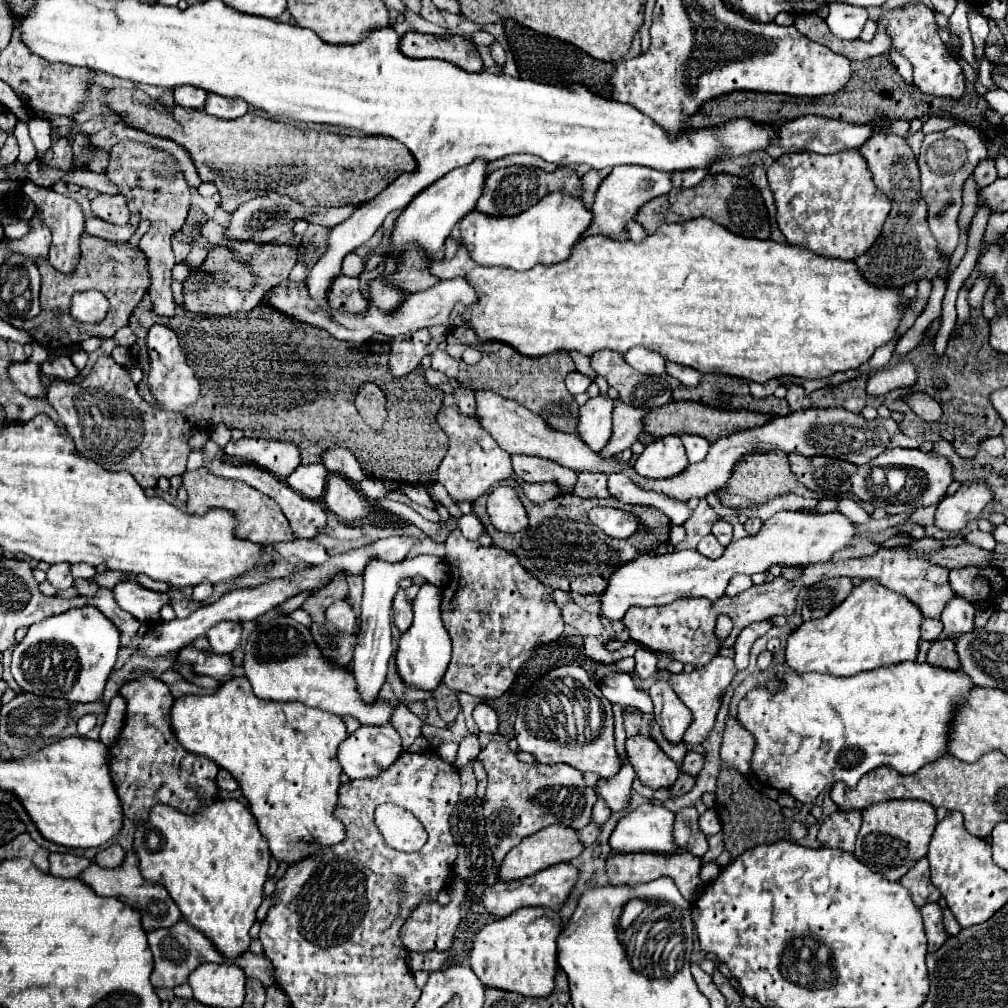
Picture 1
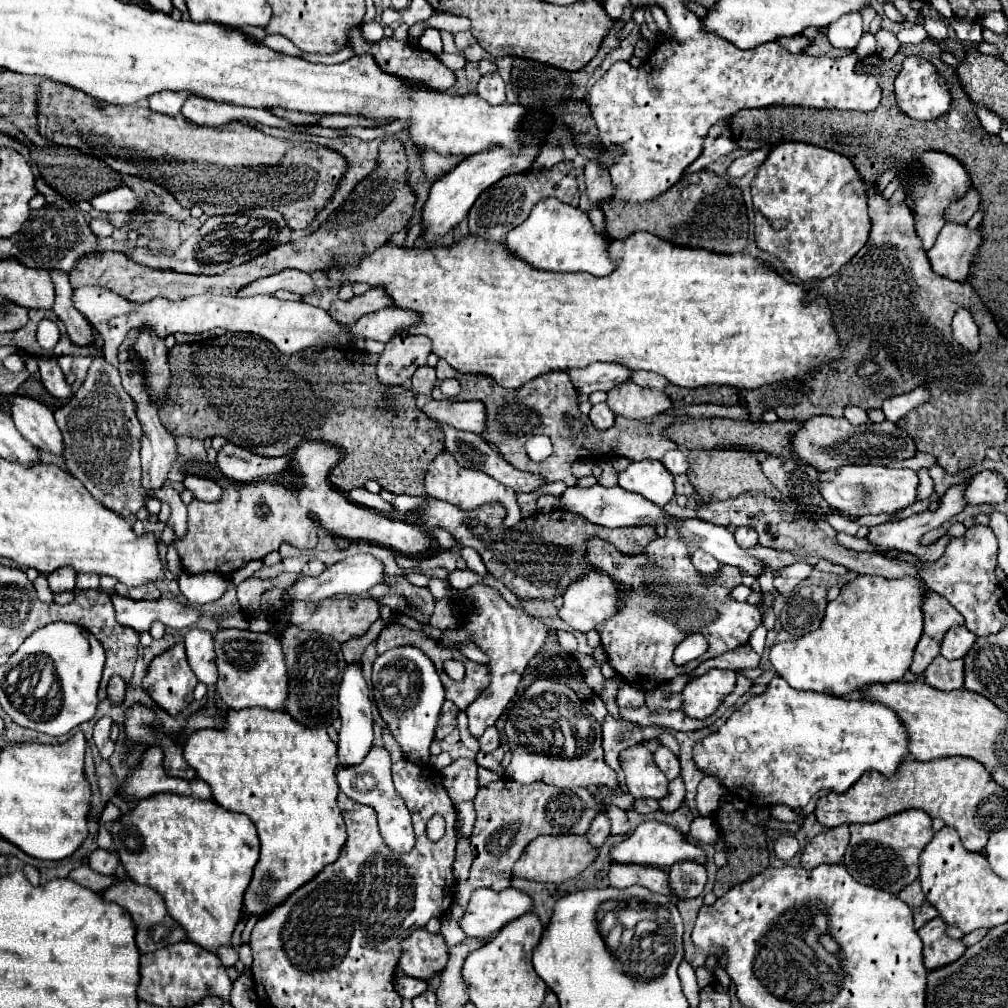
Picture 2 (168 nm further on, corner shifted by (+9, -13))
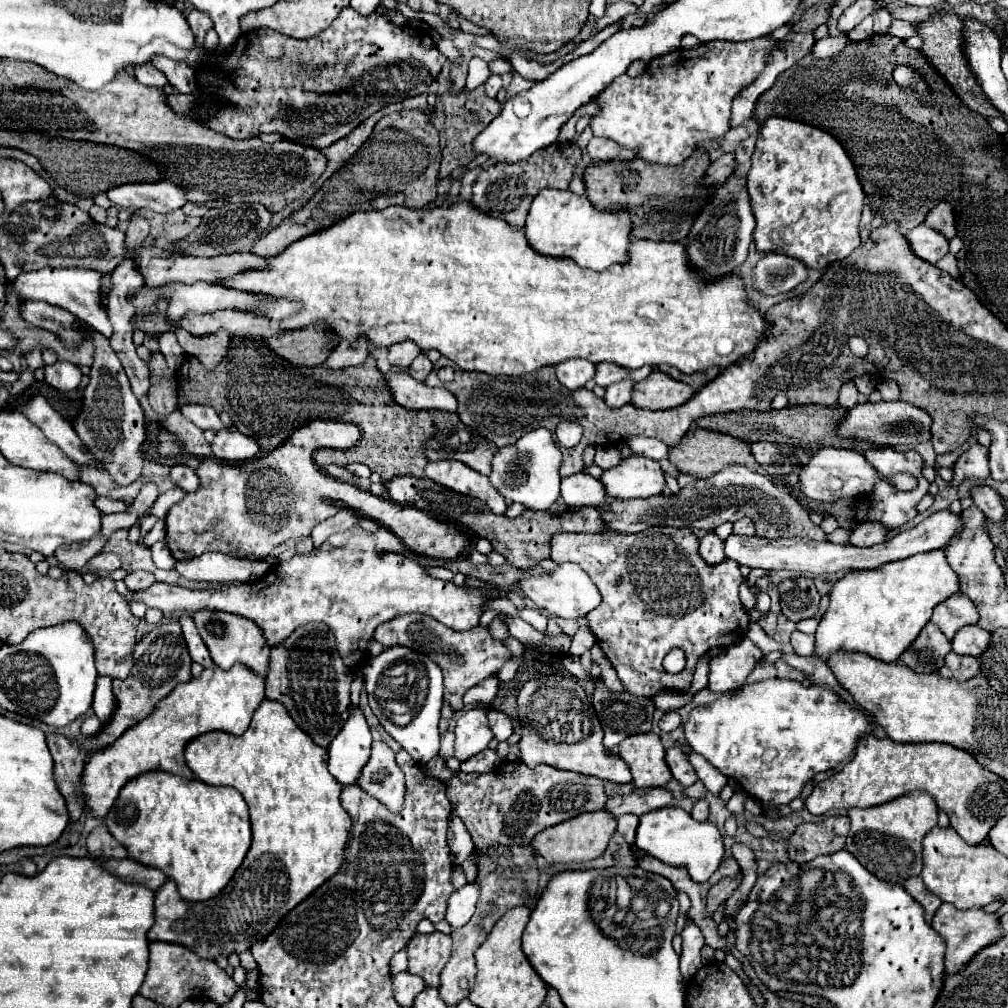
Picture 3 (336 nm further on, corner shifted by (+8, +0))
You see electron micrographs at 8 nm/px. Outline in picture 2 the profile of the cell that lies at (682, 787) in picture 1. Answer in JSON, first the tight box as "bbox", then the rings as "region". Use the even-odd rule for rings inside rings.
{"bbox":[633,800,659,814],"region":[[[635,800],[633,810],[639,814],[649,814],[649,812],[659,810],[659,804],[657,804],[657,800]]]}

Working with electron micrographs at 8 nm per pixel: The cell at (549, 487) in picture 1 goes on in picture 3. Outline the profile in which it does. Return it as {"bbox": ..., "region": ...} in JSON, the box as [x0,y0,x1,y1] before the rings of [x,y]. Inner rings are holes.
{"bbox":[424,461,508,515],"region":[[[430,461],[424,469],[424,475],[452,491],[484,501],[496,515],[504,515],[508,509],[506,499],[498,495],[488,477],[470,469],[468,465],[462,465],[460,461]]]}

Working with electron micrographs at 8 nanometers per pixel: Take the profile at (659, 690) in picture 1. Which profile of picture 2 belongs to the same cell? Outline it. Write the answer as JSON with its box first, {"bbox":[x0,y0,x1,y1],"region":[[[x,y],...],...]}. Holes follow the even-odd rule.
{"bbox":[655,746,681,780],"region":[[[665,746],[657,748],[655,762],[661,768],[661,772],[667,776],[667,780],[675,780],[681,774],[681,766],[679,766],[677,756],[669,748],[665,748]]]}

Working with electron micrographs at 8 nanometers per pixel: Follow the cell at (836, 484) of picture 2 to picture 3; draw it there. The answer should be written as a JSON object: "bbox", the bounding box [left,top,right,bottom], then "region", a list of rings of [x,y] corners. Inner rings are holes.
{"bbox":[800,449,878,501],"region":[[[820,449],[812,455],[810,463],[806,463],[800,471],[802,491],[810,499],[818,501],[836,501],[836,499],[858,499],[862,495],[872,493],[878,481],[878,471],[866,461],[864,453],[844,451],[844,449]]]}

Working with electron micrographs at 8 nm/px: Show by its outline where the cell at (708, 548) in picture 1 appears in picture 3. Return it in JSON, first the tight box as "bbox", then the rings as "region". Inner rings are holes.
{"bbox":[700,533,726,565],"region":[[[706,533],[700,539],[700,555],[702,555],[704,561],[708,561],[712,565],[722,563],[726,559],[726,555],[724,555],[724,541],[716,533]]]}

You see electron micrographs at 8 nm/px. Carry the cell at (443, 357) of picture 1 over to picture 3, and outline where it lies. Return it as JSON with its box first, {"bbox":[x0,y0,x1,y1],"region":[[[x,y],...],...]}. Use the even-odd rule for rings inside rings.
{"bbox":[410,353,432,381],"region":[[[420,353],[420,355],[412,361],[412,365],[410,365],[410,375],[412,375],[414,379],[418,379],[418,381],[424,381],[430,371],[432,371],[432,361],[428,359],[426,353]]]}

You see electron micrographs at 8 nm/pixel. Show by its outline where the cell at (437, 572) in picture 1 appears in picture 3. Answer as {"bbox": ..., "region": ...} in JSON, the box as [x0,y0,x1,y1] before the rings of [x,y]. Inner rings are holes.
{"bbox":[328,705,370,785],"region":[[[350,705],[350,717],[340,729],[338,737],[334,737],[328,747],[330,753],[330,773],[338,783],[348,785],[354,783],[370,757],[370,727],[366,723],[364,711],[360,705]]]}

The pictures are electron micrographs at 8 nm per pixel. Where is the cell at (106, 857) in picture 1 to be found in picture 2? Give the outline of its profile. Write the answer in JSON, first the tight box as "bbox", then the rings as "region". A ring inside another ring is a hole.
{"bbox":[89,848,119,874],"region":[[[97,848],[91,856],[89,856],[89,866],[93,870],[97,870],[99,874],[115,874],[119,868],[119,858],[113,850],[103,850]]]}

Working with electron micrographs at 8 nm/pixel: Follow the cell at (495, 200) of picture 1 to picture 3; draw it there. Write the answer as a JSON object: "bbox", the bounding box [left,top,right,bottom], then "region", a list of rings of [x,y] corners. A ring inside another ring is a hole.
{"bbox":[472,143,582,227],"region":[[[554,143],[546,149],[538,149],[526,161],[518,163],[496,163],[484,169],[474,187],[472,187],[472,203],[486,215],[500,217],[512,227],[524,227],[524,219],[528,215],[528,207],[540,189],[568,189],[570,177],[576,173],[576,165],[582,159],[582,151],[576,143]]]}

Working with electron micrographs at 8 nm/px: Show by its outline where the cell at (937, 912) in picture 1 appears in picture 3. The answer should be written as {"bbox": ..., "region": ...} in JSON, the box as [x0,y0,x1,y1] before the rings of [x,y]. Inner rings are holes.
{"bbox":[932,903,1000,973],"region":[[[942,903],[938,913],[934,913],[932,927],[934,927],[934,931],[940,933],[940,937],[946,943],[946,951],[944,951],[946,973],[960,971],[984,945],[990,945],[990,943],[994,943],[1000,937],[998,917],[994,913],[986,913],[982,909],[960,911],[954,905],[950,905],[950,903]]]}

